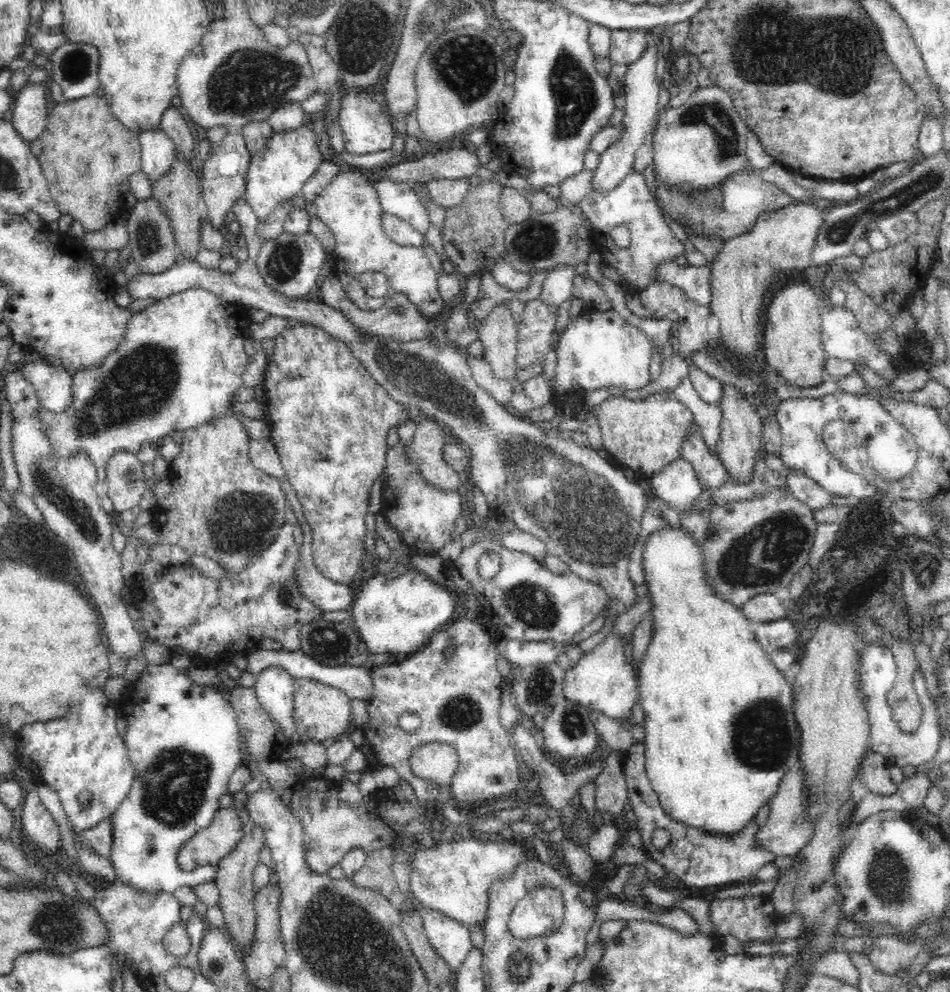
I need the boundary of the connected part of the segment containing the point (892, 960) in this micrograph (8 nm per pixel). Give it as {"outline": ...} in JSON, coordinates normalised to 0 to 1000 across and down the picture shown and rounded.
{"outline":[[[927,943],[919,948],[915,967],[924,981],[931,983],[944,983],[953,979],[960,972],[964,962],[968,960],[967,950],[962,954],[953,955],[952,950],[946,950],[941,944]]]}

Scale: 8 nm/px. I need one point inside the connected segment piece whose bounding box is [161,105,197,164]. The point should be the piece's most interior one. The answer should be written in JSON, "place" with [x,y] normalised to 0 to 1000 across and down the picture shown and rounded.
{"place":[182,124]}

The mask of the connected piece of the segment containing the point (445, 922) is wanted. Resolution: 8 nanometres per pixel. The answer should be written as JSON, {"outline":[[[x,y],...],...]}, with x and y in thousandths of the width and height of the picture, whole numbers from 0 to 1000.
{"outline":[[[444,915],[443,925],[448,940],[448,947],[457,959],[469,970],[474,979],[479,982],[497,958],[496,940],[484,929],[461,919]]]}

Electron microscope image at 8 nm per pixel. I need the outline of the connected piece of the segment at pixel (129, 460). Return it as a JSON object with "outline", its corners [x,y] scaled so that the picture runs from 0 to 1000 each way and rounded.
{"outline":[[[132,455],[122,456],[116,462],[107,492],[118,503],[123,516],[158,506],[151,472],[152,468],[145,465],[143,459]]]}

